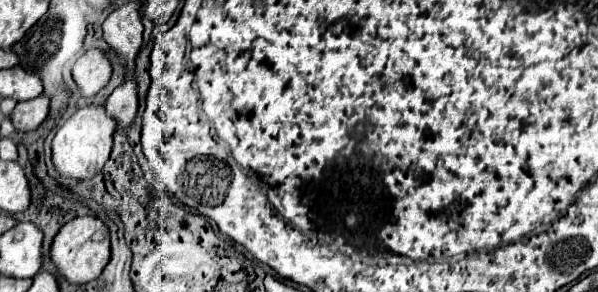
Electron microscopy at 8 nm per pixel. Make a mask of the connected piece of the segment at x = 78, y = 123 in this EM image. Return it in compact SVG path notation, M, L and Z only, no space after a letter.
M85 106L79 108L55 134L53 142L51 142L51 160L55 170L63 176L63 178L71 178L71 180L89 180L95 174L99 174L105 166L105 162L109 160L109 152L111 152L111 140L113 140L113 132L115 132L117 122L107 116L103 106Z

